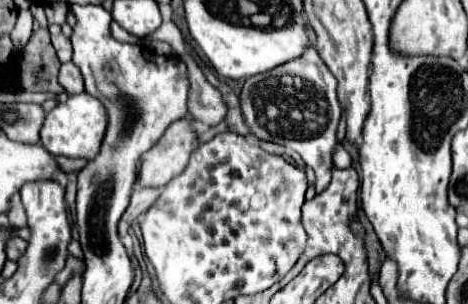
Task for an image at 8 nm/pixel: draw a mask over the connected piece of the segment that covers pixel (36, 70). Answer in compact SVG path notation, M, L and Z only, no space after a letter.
M39 28L33 32L31 40L19 54L19 78L21 88L27 92L53 92L61 94L63 86L57 82L59 74L59 58L55 56L55 48L51 44L49 32Z

